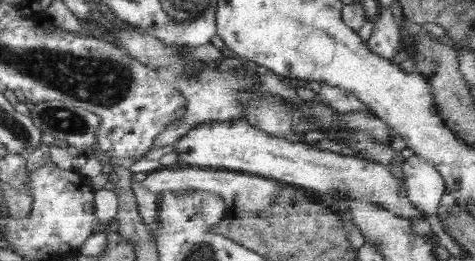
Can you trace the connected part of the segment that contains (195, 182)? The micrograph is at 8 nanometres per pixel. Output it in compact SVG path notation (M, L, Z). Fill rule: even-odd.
M199 167L180 168L178 170L161 168L147 174L143 185L149 190L160 193L161 191L207 191L221 195L225 199L228 208L239 210L261 210L263 206L269 206L269 202L275 196L275 190L279 188L275 179L260 177L251 174L237 174L231 170L201 170ZM235 204L235 206L231 206Z

